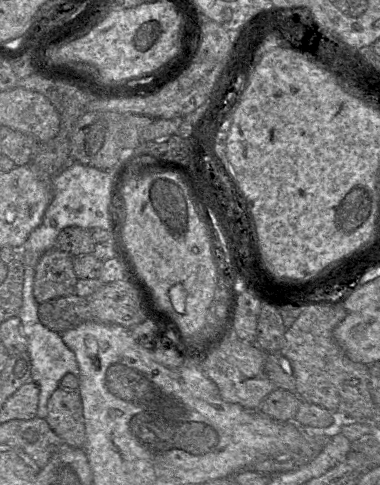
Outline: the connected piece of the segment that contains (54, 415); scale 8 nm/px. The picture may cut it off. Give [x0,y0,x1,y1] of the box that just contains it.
[46,387,85,450]

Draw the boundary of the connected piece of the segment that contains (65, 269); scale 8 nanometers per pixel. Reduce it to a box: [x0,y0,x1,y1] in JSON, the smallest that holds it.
[34,248,77,304]

